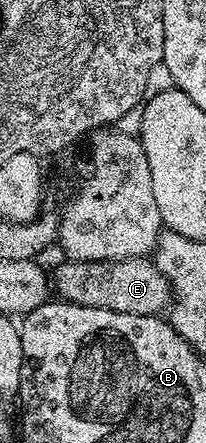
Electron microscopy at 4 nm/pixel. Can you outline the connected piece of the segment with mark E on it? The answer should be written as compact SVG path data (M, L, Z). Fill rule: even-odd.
M145 256L100 262L68 258L52 272L52 284L55 293L59 293L59 297L67 303L92 306L100 310L116 310L120 314L157 316L165 313L172 303L168 278L160 274L153 259Z

